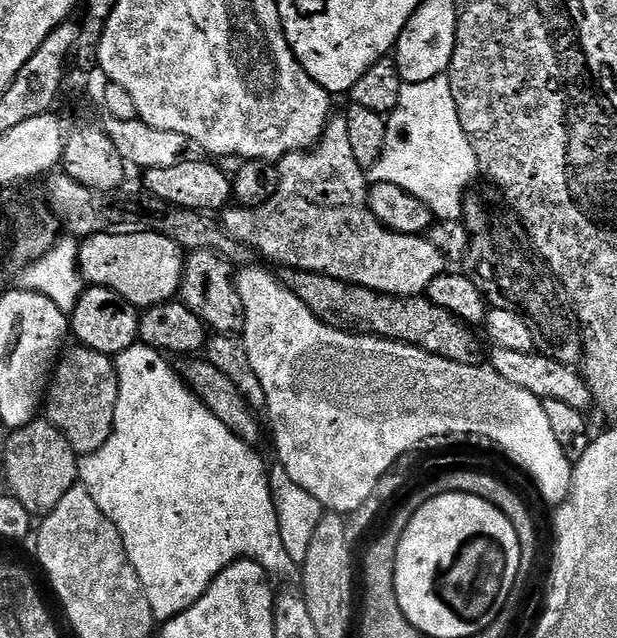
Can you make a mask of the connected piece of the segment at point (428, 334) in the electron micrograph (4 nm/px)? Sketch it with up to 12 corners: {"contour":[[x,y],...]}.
{"contour":[[327,274],[279,279],[324,324],[480,365],[472,327],[428,295]]}

